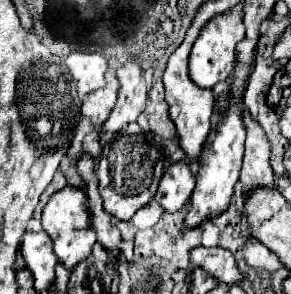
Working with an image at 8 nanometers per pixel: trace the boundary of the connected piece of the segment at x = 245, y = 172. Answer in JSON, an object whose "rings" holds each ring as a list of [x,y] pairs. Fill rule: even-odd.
{"rings":[[[247,109],[243,113],[243,121],[245,121],[245,127],[247,127],[247,139],[245,139],[245,159],[243,159],[243,169],[241,169],[241,179],[239,181],[243,185],[243,199],[245,199],[253,189],[257,189],[257,187],[275,187],[275,183],[273,183],[273,169],[269,165],[269,141],[265,137],[265,131],[261,129],[261,125],[257,121],[251,119]]]}

